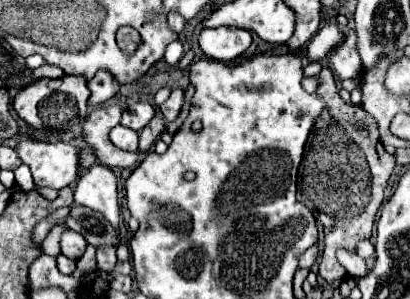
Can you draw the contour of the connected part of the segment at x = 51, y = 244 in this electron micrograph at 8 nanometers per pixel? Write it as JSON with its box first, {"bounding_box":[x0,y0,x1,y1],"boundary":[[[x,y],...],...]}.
{"bounding_box":[43,225,67,255],"boundary":[[[57,225],[57,227],[51,229],[51,233],[47,235],[47,239],[43,241],[43,251],[45,253],[51,253],[51,255],[59,255],[61,253],[61,249],[59,249],[59,237],[61,237],[61,233],[65,229],[67,229],[65,225]]]}

